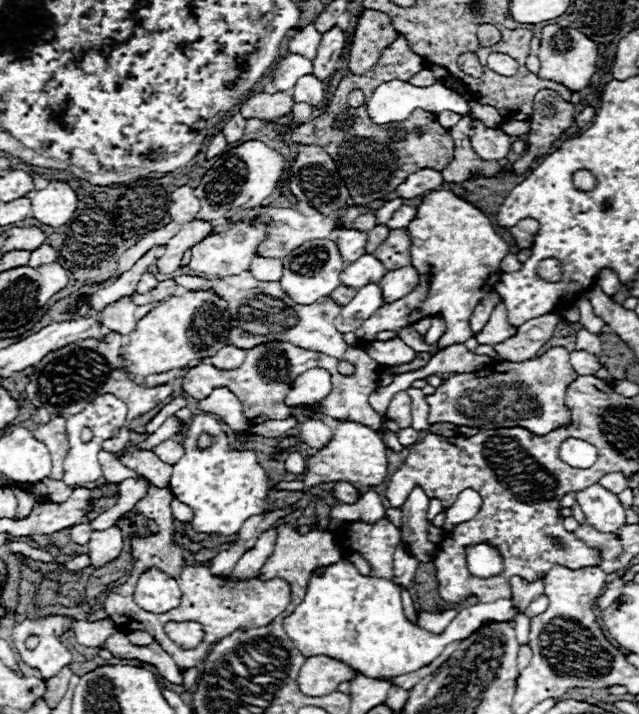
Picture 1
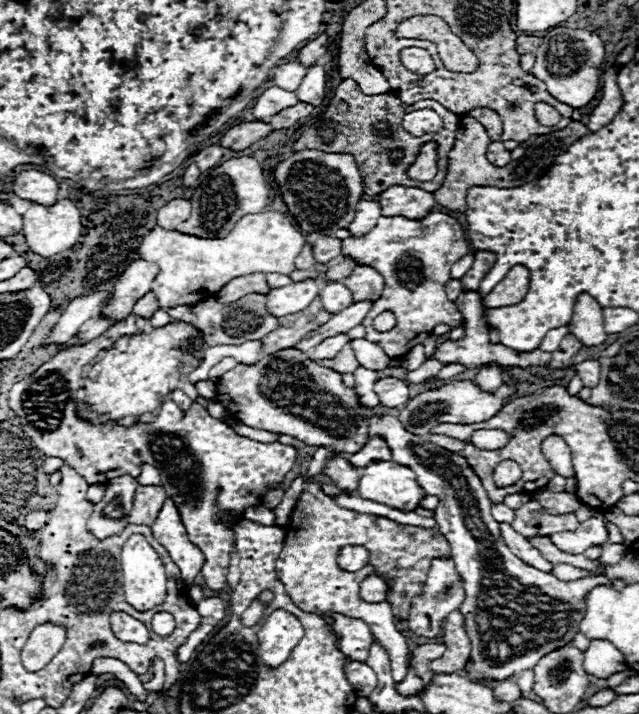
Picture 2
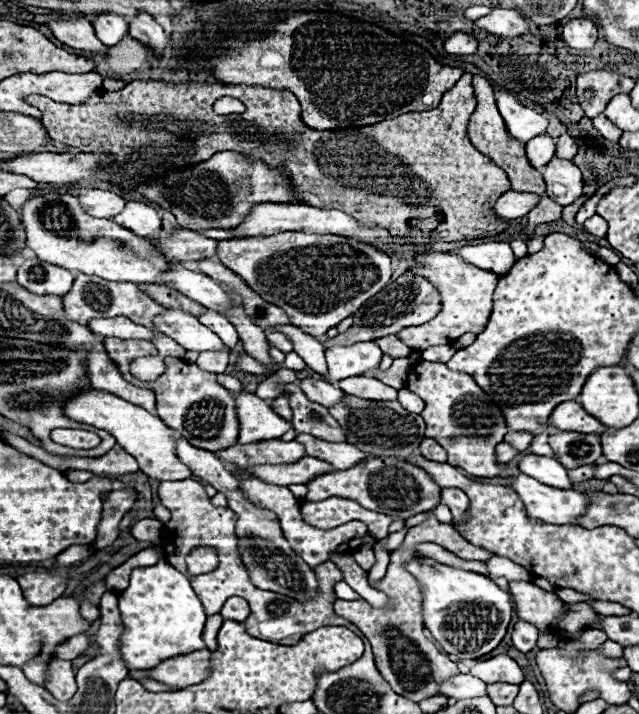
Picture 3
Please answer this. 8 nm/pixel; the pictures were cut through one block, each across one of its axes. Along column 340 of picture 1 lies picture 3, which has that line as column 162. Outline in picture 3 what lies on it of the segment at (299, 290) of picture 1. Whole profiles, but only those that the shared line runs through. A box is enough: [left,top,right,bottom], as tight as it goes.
[18,194,174,284]

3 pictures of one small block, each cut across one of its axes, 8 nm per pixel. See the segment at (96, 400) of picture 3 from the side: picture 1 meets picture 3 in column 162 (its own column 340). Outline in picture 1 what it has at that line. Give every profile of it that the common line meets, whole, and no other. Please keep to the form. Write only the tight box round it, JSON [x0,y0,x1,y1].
[304,422,388,494]

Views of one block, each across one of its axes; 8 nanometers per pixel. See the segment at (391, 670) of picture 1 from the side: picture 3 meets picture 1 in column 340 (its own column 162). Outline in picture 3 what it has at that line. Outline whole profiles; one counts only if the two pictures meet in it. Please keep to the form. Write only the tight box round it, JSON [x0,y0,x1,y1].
[118,560,206,670]

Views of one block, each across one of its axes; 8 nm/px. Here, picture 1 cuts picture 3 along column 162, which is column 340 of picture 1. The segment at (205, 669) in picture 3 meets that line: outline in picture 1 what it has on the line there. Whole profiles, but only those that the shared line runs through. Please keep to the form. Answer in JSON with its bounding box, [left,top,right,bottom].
[298,656,358,696]

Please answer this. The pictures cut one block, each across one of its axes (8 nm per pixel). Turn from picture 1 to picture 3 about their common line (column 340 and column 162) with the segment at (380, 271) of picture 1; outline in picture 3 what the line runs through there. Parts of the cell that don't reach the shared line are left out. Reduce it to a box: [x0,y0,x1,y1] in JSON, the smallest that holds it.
[162,264,230,312]

